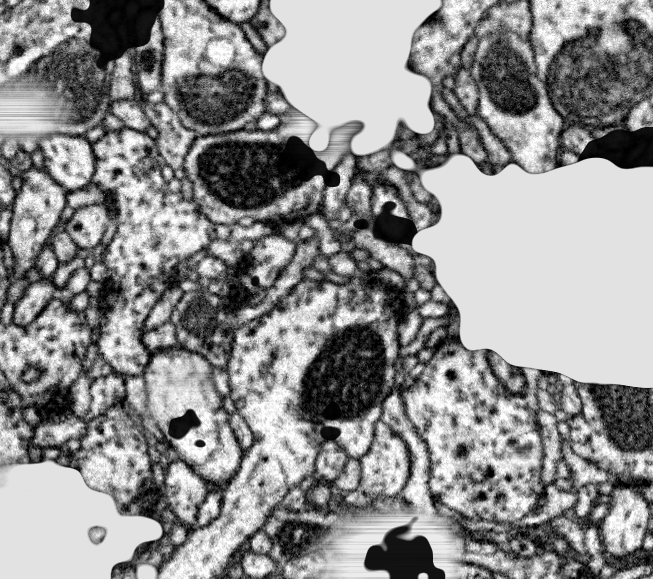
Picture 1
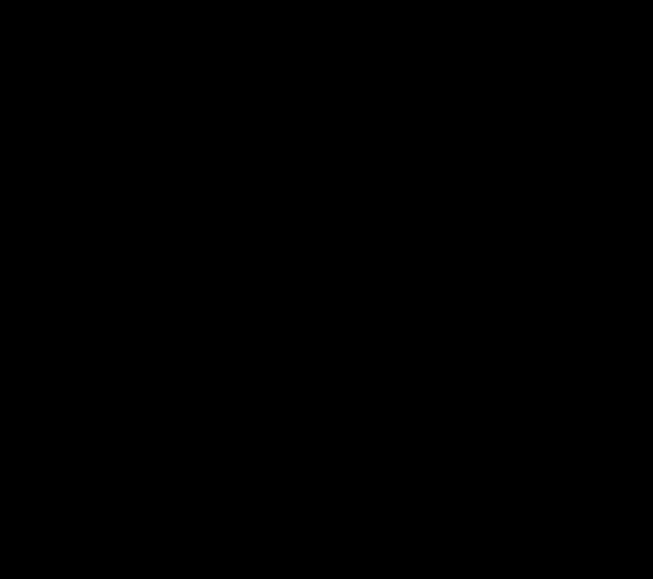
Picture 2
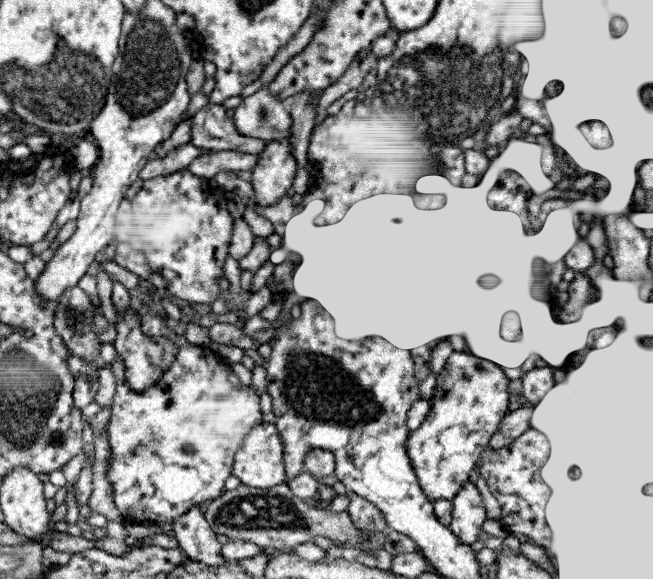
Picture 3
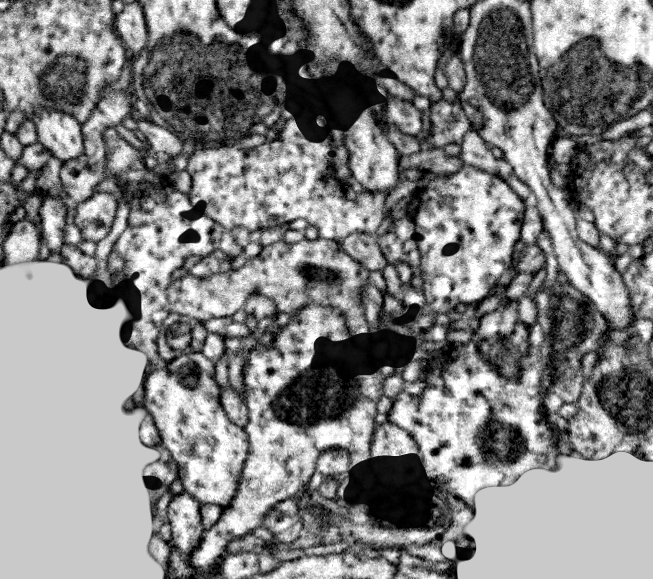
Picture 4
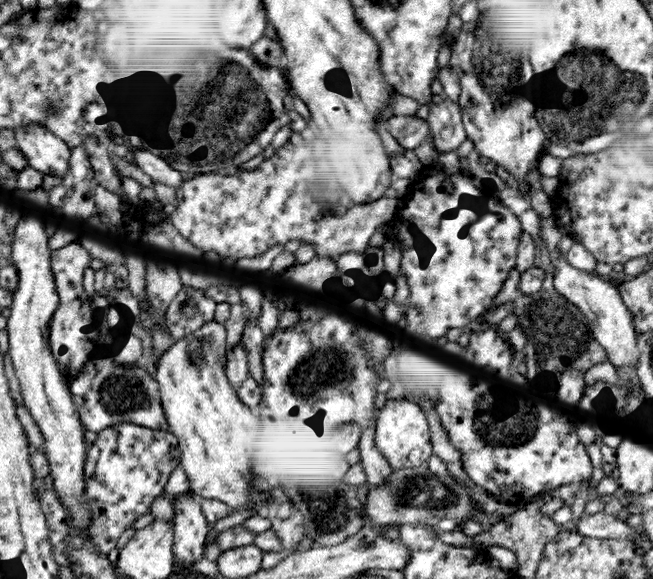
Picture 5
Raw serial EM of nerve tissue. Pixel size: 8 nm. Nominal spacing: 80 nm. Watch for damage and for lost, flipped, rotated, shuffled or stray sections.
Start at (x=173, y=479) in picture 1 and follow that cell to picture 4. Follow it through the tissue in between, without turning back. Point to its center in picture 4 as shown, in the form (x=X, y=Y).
(x=182, y=511)

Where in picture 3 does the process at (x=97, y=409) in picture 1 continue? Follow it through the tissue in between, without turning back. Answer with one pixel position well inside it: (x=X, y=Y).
(x=537, y=386)

